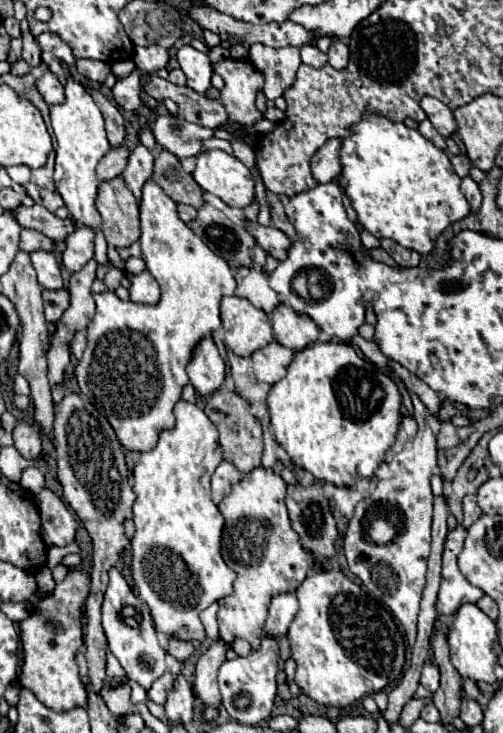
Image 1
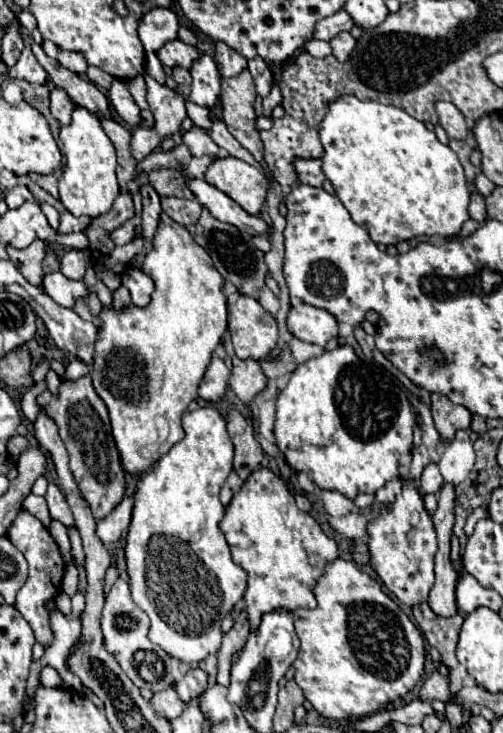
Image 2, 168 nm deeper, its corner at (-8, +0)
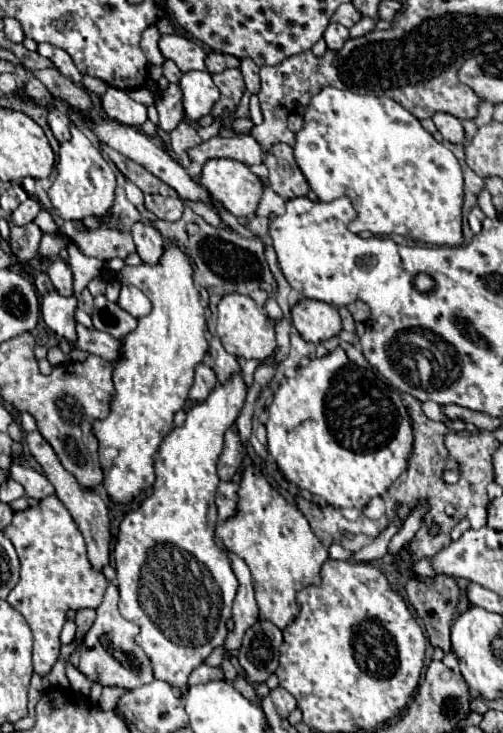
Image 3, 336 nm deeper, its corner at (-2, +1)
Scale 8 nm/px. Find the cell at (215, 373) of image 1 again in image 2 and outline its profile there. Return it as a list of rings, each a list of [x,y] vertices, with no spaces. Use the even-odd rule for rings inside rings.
[[[217,355],[211,359],[201,383],[199,383],[199,397],[205,401],[219,401],[225,395],[227,383],[229,383],[229,375],[231,371],[227,369],[227,365],[223,363],[223,359],[219,359]]]

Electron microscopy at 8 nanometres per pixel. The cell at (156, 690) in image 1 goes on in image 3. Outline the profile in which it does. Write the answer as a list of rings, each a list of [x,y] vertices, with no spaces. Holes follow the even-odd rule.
[[[201,664],[199,668],[195,668],[189,676],[189,686],[193,684],[201,684],[201,682],[209,682],[209,680],[223,680],[223,670],[221,668],[213,668],[207,664]]]

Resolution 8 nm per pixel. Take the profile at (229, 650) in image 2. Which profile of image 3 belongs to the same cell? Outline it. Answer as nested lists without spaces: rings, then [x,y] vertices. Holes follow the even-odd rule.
[[[227,550],[227,556],[229,556],[231,568],[233,568],[233,572],[239,580],[239,590],[237,590],[237,596],[235,596],[235,602],[233,602],[235,628],[233,628],[233,632],[229,632],[229,636],[225,640],[225,648],[235,650],[235,648],[241,646],[241,638],[243,638],[245,630],[259,620],[259,612],[257,612],[253,584],[251,584],[251,572],[249,572],[247,564],[229,550]]]

